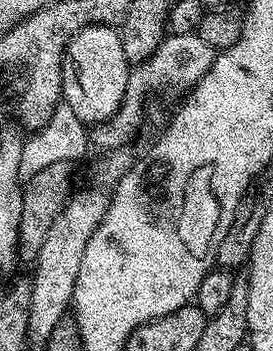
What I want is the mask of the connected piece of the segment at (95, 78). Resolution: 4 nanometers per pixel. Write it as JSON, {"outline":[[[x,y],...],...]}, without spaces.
{"outline":[[[90,25],[70,40],[66,48],[66,58],[62,60],[62,95],[65,105],[72,107],[72,111],[76,111],[76,115],[83,123],[109,120],[118,112],[125,99],[125,89],[128,87],[131,68],[130,62],[124,55],[121,32],[108,25]]]}

